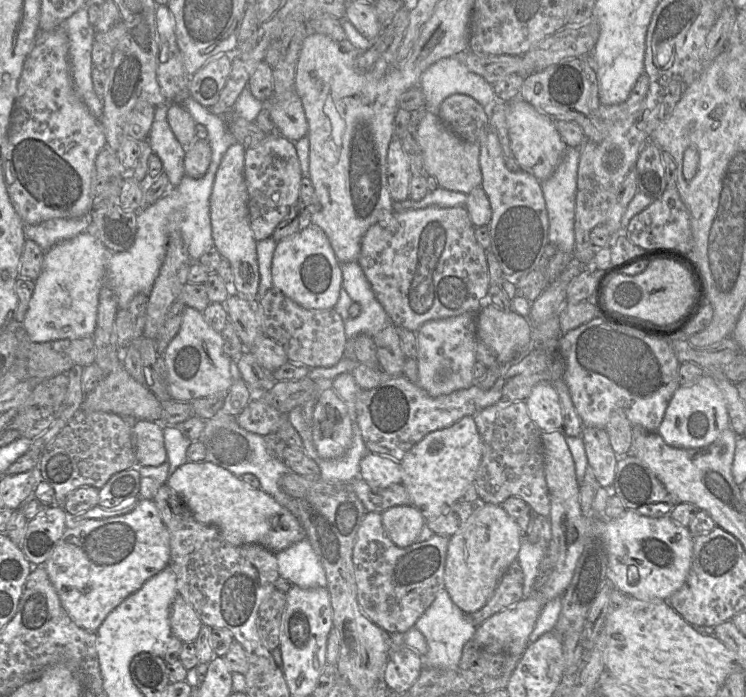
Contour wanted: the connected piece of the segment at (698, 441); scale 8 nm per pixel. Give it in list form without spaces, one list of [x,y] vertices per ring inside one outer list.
[[[706,372],[696,382],[676,389],[656,432],[672,447],[692,449],[710,445],[729,426],[723,393],[714,376]]]

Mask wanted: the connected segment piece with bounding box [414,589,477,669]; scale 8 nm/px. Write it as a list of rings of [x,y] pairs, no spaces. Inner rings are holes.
[[[440,590],[429,608],[417,620],[414,627],[425,637],[428,651],[424,658],[424,666],[440,669],[453,669],[459,664],[464,645],[473,639],[477,627],[473,625],[467,616],[456,606],[449,593]]]

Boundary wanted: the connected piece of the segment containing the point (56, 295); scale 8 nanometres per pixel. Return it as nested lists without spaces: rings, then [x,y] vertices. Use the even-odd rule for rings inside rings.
[[[188,97],[181,105],[190,113],[196,124],[201,124],[207,129],[206,140],[211,148],[211,162],[206,174],[200,179],[193,179],[185,175],[177,187],[171,187],[153,205],[140,209],[137,212],[134,242],[124,252],[111,252],[99,239],[90,235],[87,231],[45,251],[42,271],[35,280],[34,292],[22,323],[22,327],[30,341],[43,343],[93,336],[97,323],[99,292],[103,286],[107,286],[114,291],[119,309],[129,309],[132,299],[139,293],[149,295],[163,264],[168,237],[171,232],[180,231],[193,262],[197,262],[202,255],[214,247],[210,218],[210,197],[220,163],[227,150],[237,142],[228,127],[227,117],[220,117],[211,113],[209,108],[203,107],[191,97]]]

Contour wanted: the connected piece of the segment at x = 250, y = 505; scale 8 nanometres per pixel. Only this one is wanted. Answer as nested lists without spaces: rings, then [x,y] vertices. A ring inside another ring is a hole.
[[[187,461],[169,475],[167,485],[182,498],[198,522],[217,527],[224,540],[231,545],[257,544],[277,553],[306,538],[305,530],[297,516],[262,489],[252,488],[242,478],[214,463]]]

